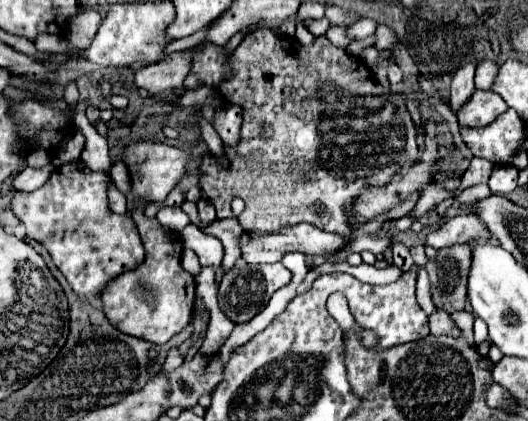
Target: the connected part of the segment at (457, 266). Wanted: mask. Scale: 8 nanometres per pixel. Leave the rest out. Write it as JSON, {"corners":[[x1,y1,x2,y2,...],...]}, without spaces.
{"corners":[[455,245,453,249,437,251,437,257,427,263,435,307,447,313,467,305,465,277,469,273,469,247]]}

